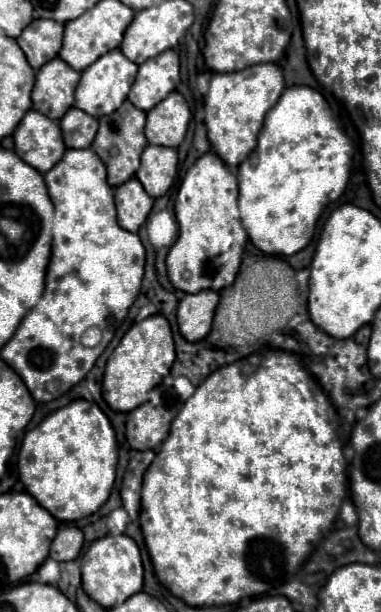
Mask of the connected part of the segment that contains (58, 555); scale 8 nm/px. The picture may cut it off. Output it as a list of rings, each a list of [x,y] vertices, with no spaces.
[[[61,527],[51,541],[49,557],[55,561],[73,561],[83,547],[83,531],[77,527]]]

